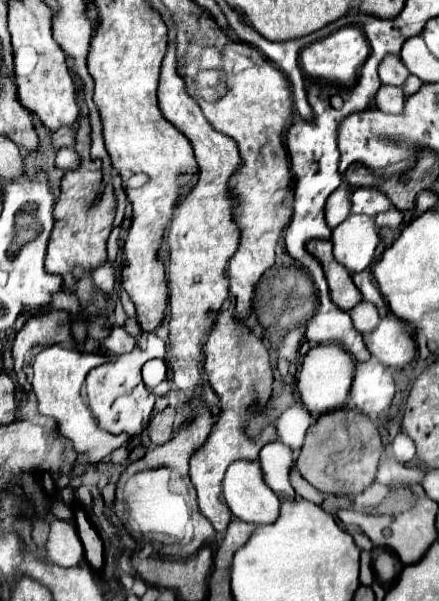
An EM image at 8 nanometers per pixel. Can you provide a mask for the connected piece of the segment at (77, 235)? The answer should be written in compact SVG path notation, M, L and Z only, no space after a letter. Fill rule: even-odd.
M80 119L78 131L76 131L76 151L82 157L80 169L64 173L62 177L62 189L60 197L54 207L54 229L50 233L48 243L48 255L46 255L46 269L50 273L58 273L64 281L66 289L74 289L76 279L72 277L74 265L82 265L84 269L92 271L106 259L106 241L112 231L112 221L116 215L116 197L112 191L112 183L108 183L102 191L100 201L98 193L104 183L102 175L102 161L94 161L90 157L90 125L88 119ZM66 217L66 221L64 220Z

